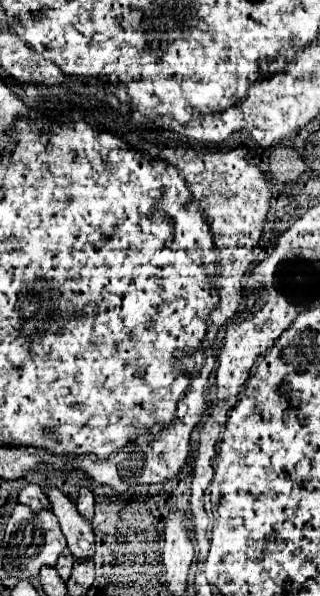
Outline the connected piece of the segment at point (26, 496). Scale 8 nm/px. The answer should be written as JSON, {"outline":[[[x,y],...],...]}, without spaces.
{"outline":[[[28,483],[26,487],[22,487],[18,501],[24,503],[24,505],[30,505],[32,511],[40,511],[40,509],[48,507],[48,499],[46,499],[42,487],[36,485],[36,483]]]}

